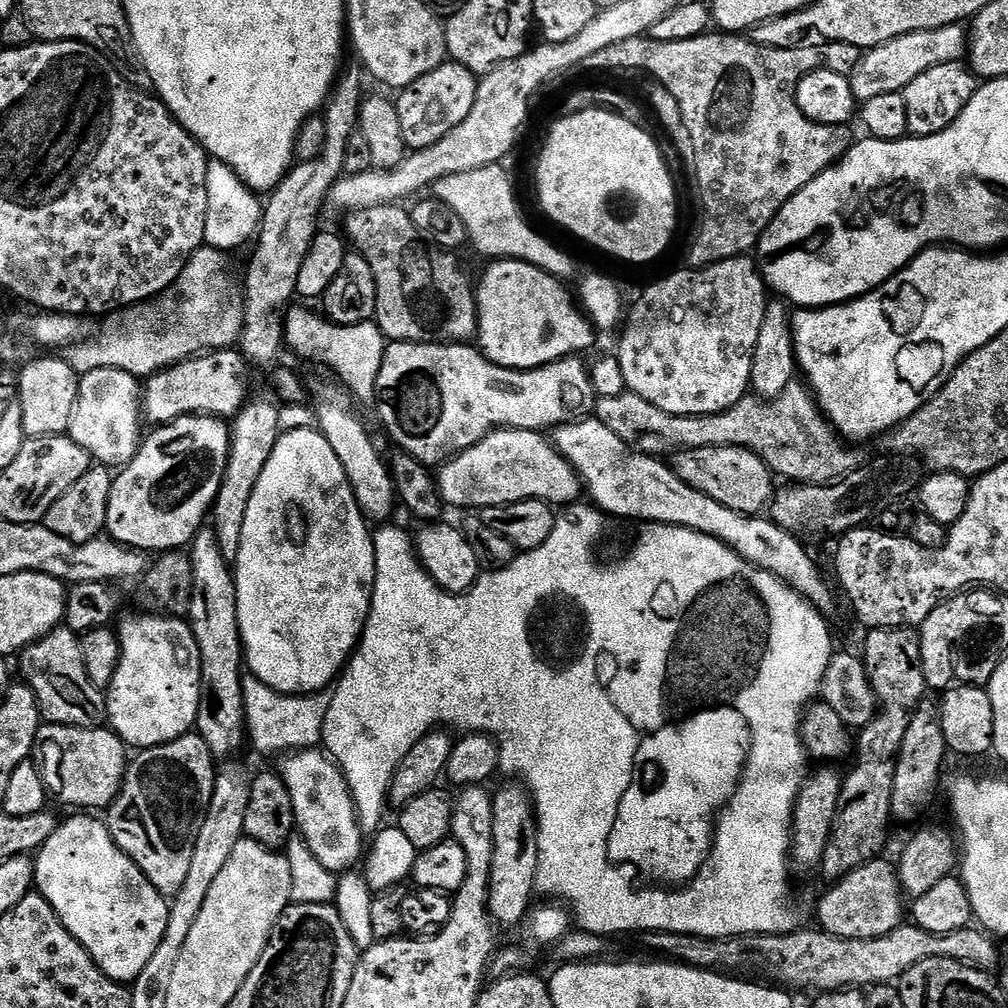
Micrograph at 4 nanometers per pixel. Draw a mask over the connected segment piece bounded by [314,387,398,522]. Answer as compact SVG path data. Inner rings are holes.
M339 387L336 388L326 389L320 396L320 405L315 405L318 431L324 435L326 442L330 442L334 454L338 454L338 462L342 462L342 470L346 470L346 478L354 490L360 511L369 521L387 521L384 519L398 508L396 487L389 465L381 452L374 450L369 429L364 428L363 422L348 409L349 397Z

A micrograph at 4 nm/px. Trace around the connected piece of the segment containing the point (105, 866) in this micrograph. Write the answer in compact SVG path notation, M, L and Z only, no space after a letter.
M72 814L69 820L61 819L54 834L38 849L34 856L36 866L35 887L50 902L58 918L70 934L92 956L92 961L112 980L131 982L142 974L150 962L162 934L166 934L169 901L142 874L142 870L114 842L112 832L103 819L95 820L92 814Z

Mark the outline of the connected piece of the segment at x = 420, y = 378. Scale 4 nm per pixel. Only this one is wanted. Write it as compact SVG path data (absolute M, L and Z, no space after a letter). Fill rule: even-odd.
M405 340L392 342L387 345L384 357L382 358L381 369L378 370L376 382L376 404L374 412L380 415L382 428L387 433L389 441L399 451L410 454L416 461L425 466L439 466L445 464L453 456L464 452L470 446L474 446L482 438L486 438L498 428L521 428L527 432L540 432L555 430L562 424L571 424L574 420L585 419L593 411L598 399L596 392L592 389L592 374L587 363L583 364L580 358L565 358L555 360L552 364L544 364L540 368L503 368L485 358L479 347L468 342L457 342L455 344L411 344Z

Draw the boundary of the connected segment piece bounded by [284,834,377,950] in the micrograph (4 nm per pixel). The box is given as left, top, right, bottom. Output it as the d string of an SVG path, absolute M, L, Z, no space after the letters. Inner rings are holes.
M293 834L288 839L284 853L287 861L290 862L291 898L293 903L329 904L334 900L334 906L346 926L346 934L350 934L350 938L354 938L356 949L371 948L373 944L377 943L370 918L370 906L372 905L374 893L364 881L363 875L344 874L338 879L335 873L326 870L318 862L318 858L315 858L314 852L309 848L309 844L299 834ZM336 880L340 881L336 884ZM335 894L336 900L333 898Z

